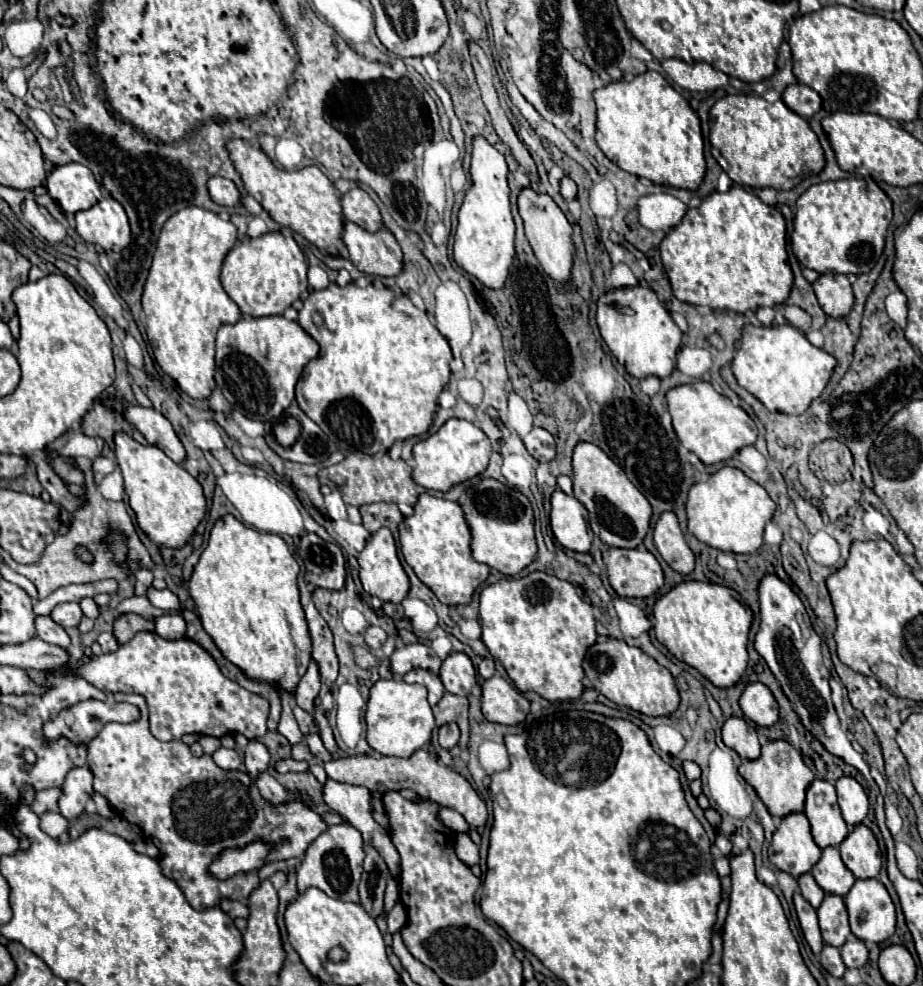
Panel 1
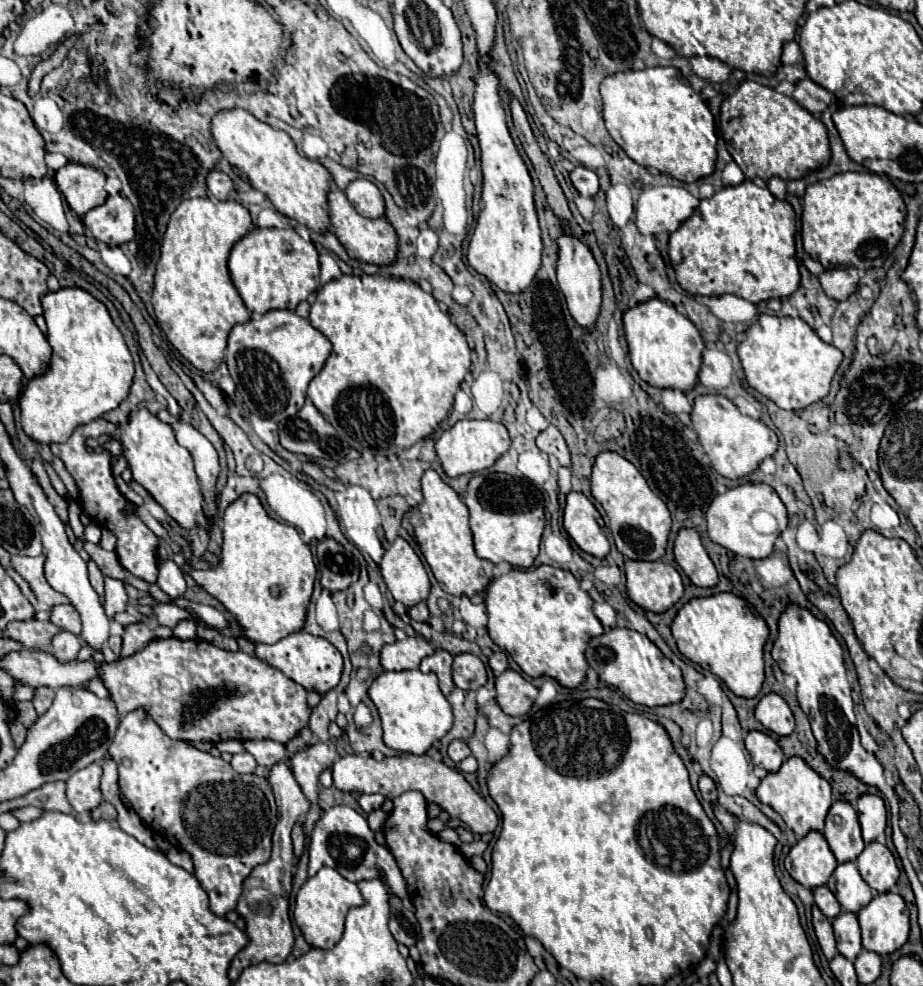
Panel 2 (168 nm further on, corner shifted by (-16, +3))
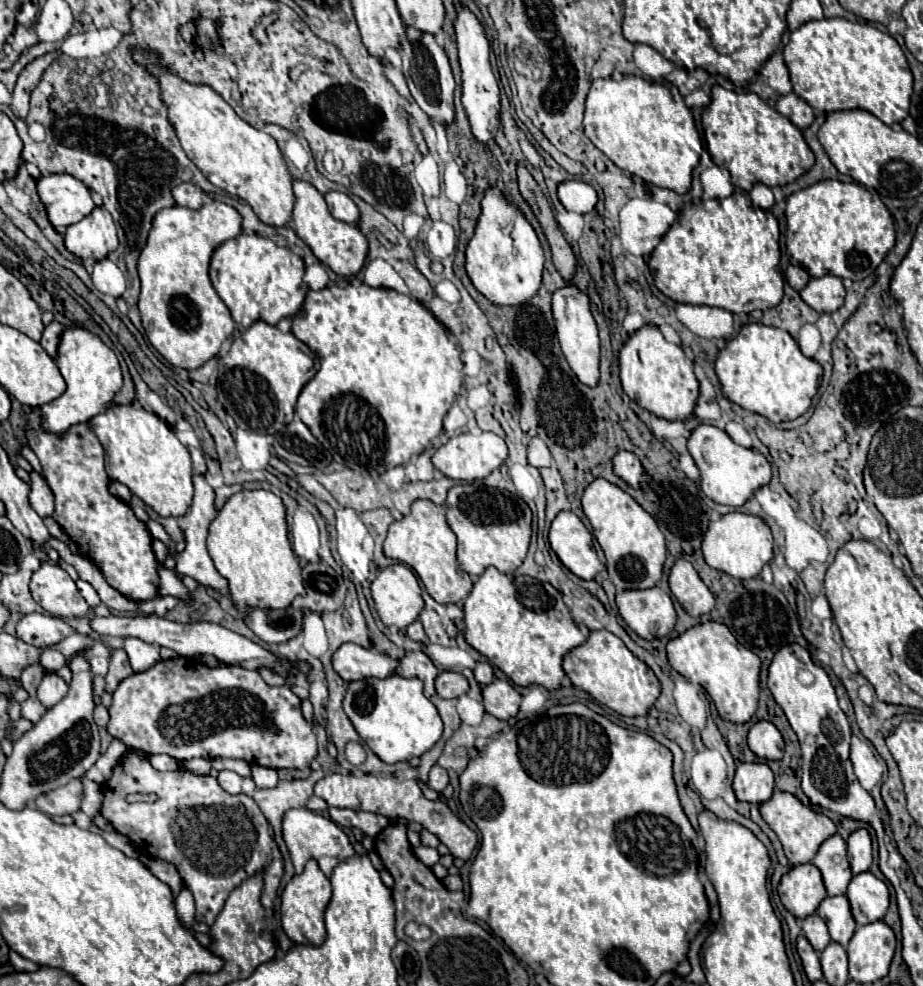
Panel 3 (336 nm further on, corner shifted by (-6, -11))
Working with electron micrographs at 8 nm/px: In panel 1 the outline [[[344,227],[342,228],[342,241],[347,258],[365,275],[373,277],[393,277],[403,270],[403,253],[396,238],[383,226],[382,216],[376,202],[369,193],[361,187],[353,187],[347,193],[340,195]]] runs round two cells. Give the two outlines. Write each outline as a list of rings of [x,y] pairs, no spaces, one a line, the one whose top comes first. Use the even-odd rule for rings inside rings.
[[[360,186],[341,194],[340,204],[345,220],[352,221],[370,232],[376,232],[377,229],[383,227],[379,207],[376,206],[376,202],[371,199],[369,193]]]
[[[344,220],[342,241],[347,258],[365,275],[393,277],[403,270],[403,253],[386,227],[370,232]]]

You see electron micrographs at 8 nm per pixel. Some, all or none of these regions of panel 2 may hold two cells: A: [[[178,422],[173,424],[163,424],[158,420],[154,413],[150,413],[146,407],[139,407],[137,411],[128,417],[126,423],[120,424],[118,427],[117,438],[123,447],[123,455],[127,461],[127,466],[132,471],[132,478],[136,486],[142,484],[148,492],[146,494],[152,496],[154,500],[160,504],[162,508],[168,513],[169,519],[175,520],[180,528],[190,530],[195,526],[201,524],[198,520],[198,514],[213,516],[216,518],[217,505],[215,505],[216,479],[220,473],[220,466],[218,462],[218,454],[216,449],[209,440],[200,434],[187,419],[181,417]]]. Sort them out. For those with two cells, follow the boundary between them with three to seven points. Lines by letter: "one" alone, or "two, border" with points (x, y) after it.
A: two, border (171, 425), (175, 439), (192, 458), (205, 511)

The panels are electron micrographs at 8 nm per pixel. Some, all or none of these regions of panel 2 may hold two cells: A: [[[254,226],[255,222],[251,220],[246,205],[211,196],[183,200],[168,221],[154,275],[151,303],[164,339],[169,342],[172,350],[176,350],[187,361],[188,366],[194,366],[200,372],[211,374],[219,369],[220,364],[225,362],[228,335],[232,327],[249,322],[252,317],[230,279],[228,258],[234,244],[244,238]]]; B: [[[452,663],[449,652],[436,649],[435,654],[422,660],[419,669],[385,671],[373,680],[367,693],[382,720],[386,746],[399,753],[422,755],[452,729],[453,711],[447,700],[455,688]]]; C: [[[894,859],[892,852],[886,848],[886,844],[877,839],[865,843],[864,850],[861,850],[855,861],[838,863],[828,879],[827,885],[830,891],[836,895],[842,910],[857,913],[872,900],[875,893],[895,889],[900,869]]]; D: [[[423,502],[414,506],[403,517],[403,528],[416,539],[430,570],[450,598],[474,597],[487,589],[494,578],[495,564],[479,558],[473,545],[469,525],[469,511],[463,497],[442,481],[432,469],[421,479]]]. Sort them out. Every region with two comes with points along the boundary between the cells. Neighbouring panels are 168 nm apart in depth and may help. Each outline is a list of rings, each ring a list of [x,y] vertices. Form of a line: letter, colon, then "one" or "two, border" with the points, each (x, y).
A: one
B: two, border (419, 669), (424, 673), (431, 672), (437, 678), (439, 689), (446, 695)
C: two, border (855, 861), (857, 871), (874, 893)
D: one

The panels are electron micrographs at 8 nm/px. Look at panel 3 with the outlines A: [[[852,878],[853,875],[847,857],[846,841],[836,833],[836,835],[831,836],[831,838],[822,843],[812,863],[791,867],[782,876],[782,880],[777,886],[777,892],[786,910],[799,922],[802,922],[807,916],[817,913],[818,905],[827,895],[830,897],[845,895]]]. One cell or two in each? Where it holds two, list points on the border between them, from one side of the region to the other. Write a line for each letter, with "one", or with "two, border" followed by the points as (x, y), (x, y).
A: two, border (812, 862), (821, 875), (821, 880), (827, 894)

